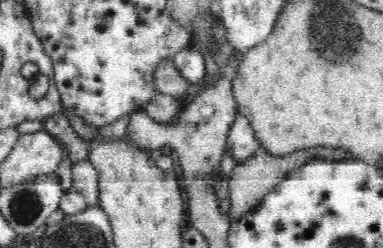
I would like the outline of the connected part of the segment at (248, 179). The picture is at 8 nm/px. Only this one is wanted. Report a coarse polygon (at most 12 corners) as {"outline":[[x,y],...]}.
{"outline":[[332,147],[281,157],[258,150],[228,180],[236,221],[250,213],[291,169],[313,159],[355,159]]}

